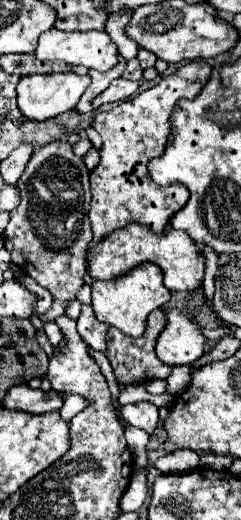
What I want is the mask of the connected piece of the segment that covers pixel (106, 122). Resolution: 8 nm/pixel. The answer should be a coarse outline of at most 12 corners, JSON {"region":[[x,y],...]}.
{"region":[[189,62],[95,116],[101,160],[89,174],[95,242],[131,222],[163,232],[187,204],[147,162],[181,98],[211,66]]}

